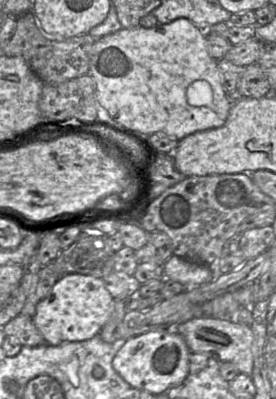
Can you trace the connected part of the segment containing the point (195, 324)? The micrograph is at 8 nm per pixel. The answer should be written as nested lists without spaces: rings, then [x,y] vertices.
[[[193,318],[178,324],[176,332],[179,333],[190,352],[209,355],[219,362],[235,364],[240,373],[251,376],[253,371],[253,333],[249,325],[235,324],[231,321],[218,318]]]

